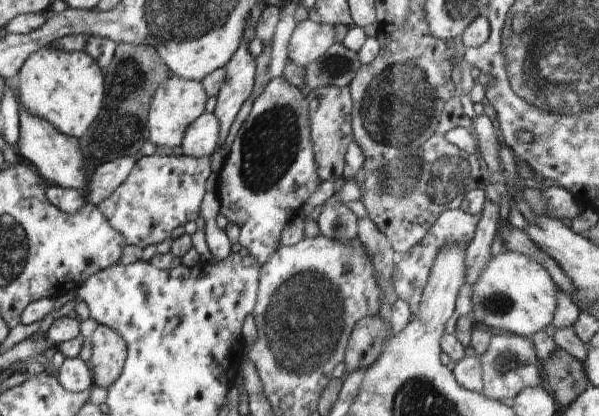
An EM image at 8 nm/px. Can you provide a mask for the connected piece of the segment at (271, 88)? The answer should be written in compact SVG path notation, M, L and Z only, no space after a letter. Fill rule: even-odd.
M284 75L272 78L238 129L225 167L219 172L220 213L240 227L240 245L249 249L260 265L279 249L282 229L322 184L316 173L308 117L309 106L302 91L290 85Z

